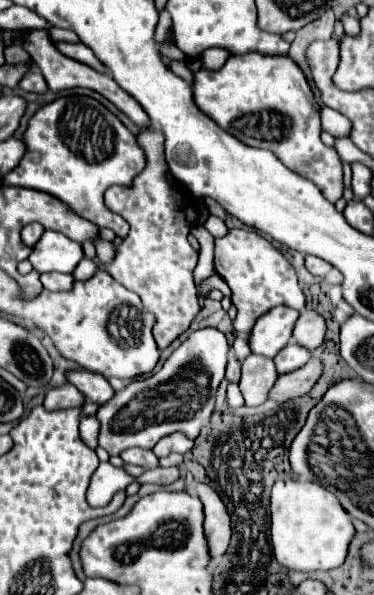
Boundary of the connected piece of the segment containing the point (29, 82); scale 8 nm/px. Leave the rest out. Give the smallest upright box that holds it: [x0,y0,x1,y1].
[18,69,48,93]

